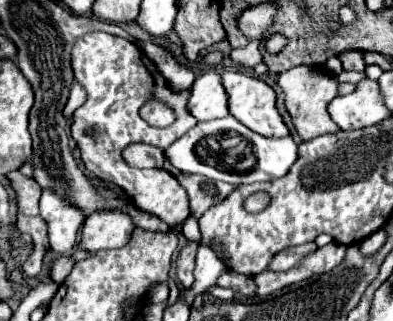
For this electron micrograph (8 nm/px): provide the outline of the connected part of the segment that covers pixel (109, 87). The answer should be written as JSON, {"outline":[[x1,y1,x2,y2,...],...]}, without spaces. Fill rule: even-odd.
{"outline":[[86,33,76,39,72,49,72,71,74,81,78,81,86,89,84,105,72,117,72,137,82,153,82,163,88,175,110,181,118,185,130,199,134,199,136,207,156,215,170,227,184,223,190,215,188,195,174,177,164,169,136,169,130,167,122,151,132,143,146,143,152,147,168,149,178,137,182,137,188,129,196,125,196,119,186,109,186,101,190,91,176,93,168,87,162,75,152,77,148,61,144,53,130,41,122,37,114,37,110,33],[148,99,156,99,174,109,176,121,170,127,152,127,140,117,140,109,148,103],[174,181,174,191,172,191]]}

